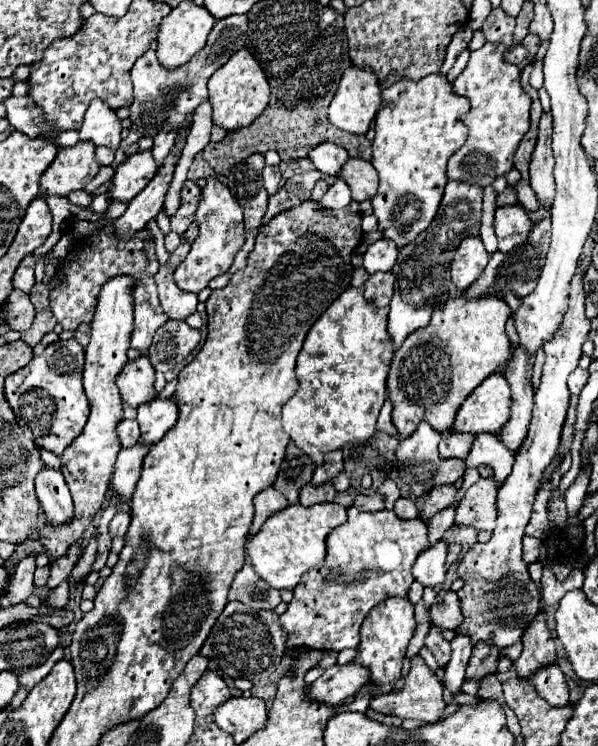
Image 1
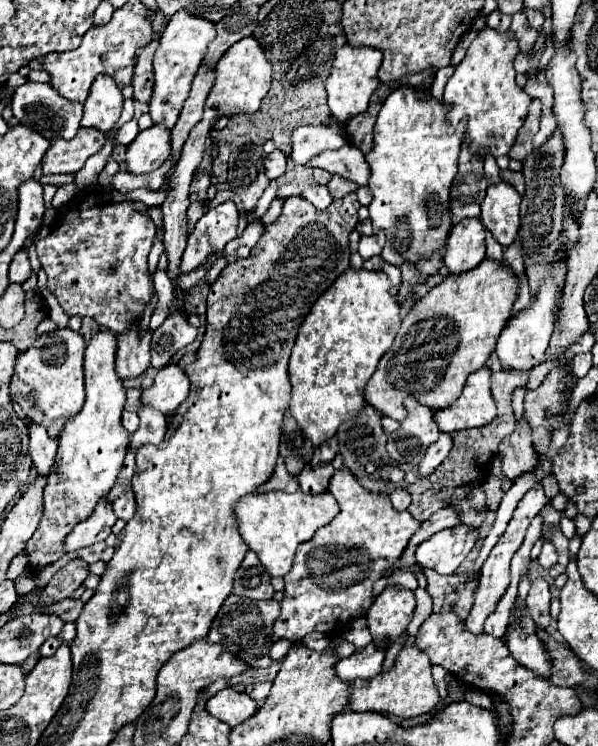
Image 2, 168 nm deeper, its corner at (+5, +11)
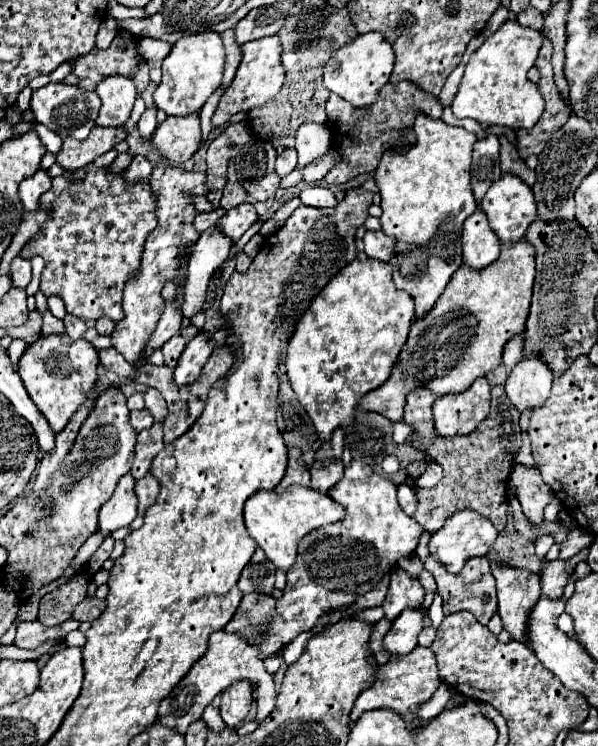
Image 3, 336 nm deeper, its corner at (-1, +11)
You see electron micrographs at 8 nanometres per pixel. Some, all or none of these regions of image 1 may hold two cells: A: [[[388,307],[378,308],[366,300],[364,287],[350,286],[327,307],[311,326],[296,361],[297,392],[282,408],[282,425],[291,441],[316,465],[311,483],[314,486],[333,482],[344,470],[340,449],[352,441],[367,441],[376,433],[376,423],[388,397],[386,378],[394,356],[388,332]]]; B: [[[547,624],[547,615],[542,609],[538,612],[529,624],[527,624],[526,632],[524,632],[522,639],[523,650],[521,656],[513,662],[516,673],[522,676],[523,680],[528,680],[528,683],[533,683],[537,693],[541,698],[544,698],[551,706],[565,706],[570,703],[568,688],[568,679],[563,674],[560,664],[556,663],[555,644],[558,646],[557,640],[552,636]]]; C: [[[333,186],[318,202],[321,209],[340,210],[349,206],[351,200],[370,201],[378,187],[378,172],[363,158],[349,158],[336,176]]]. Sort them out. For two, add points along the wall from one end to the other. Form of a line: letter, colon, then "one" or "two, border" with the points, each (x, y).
A: two, border (339, 449), (329, 451), (323, 457), (322, 462), (316, 465)
B: two, border (555, 663), (547, 663), (542, 666), (531, 677), (532, 682)
C: two, border (337, 177), (346, 184), (352, 199)

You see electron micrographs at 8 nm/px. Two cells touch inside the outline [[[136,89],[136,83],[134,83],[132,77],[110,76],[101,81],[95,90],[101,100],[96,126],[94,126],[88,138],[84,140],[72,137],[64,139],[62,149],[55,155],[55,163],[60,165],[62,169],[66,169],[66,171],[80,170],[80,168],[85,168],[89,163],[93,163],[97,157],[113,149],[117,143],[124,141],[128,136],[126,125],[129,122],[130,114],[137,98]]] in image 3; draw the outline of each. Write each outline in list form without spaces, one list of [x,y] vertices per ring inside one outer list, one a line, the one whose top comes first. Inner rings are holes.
[[[110,76],[101,81],[95,90],[101,100],[96,126],[126,126],[137,98],[136,89],[132,77]]]
[[[94,126],[88,138],[84,140],[67,137],[62,142],[62,149],[56,154],[55,163],[66,171],[80,170],[97,157],[114,148],[117,143],[126,139],[128,131],[123,127]]]

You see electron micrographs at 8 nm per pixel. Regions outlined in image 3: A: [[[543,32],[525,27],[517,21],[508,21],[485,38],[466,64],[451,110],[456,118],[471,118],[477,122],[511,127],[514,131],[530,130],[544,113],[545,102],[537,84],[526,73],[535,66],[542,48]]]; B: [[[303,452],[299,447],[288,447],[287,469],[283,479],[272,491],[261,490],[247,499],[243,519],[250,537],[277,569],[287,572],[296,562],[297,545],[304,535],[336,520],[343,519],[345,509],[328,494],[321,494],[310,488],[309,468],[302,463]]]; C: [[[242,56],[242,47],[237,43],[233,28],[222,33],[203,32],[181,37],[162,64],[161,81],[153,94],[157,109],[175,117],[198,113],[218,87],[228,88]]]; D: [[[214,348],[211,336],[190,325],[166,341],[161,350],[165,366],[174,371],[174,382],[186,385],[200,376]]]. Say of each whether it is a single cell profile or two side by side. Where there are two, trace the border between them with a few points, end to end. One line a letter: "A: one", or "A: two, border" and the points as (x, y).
A: one
B: two, border (309, 486), (292, 484), (281, 493), (273, 491)
C: two, border (220, 33), (219, 36), (224, 50), (221, 86)
D: two, border (199, 330), (183, 348), (174, 369)

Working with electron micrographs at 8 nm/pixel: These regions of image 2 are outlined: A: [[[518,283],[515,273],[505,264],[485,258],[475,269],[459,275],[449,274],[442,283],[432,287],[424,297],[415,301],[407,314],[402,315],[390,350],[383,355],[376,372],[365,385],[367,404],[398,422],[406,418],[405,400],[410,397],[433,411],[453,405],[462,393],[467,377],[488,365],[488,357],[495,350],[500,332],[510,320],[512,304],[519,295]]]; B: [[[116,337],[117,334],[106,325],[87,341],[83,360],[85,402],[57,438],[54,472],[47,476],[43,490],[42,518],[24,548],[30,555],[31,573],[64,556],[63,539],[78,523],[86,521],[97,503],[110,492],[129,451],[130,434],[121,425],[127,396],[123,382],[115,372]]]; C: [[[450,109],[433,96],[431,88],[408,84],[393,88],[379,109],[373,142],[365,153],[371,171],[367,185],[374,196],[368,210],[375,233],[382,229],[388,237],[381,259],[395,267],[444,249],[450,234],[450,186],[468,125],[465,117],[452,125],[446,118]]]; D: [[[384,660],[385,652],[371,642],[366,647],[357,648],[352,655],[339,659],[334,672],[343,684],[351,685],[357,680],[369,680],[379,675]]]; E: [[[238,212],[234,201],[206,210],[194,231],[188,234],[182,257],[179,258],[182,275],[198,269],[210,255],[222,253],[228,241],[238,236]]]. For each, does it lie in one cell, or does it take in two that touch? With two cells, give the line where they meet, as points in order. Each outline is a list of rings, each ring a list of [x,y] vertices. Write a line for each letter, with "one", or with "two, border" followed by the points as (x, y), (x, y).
A: one
B: one
C: one
D: one
E: one

